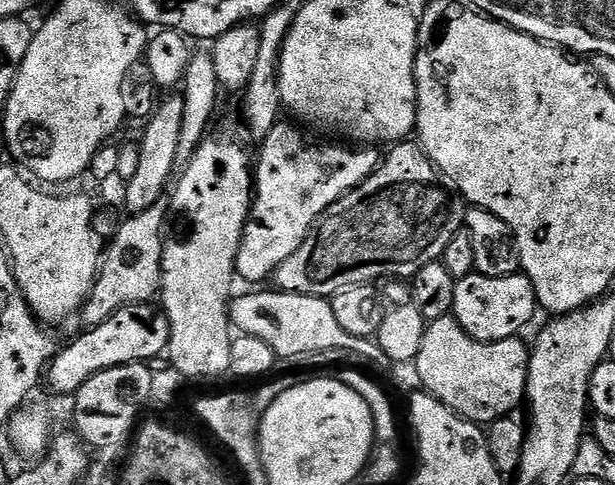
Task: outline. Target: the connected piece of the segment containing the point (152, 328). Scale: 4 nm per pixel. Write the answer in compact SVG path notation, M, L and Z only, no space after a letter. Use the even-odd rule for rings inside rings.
M131 303L127 307L121 307L114 315L107 317L103 325L82 330L82 335L74 343L69 343L65 348L54 354L47 367L47 383L54 387L61 395L72 396L95 373L103 369L111 369L128 363L140 363L157 356L164 356L169 345L169 320L156 306L149 303Z

